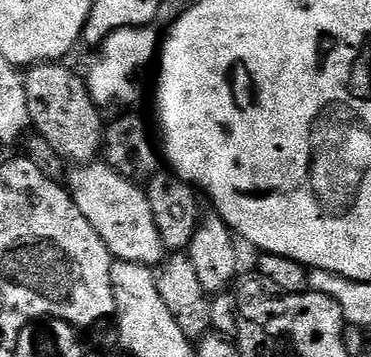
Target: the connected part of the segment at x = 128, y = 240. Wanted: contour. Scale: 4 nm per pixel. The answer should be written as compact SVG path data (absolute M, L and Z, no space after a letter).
M95 159L89 163L79 164L69 170L68 192L70 198L76 203L80 215L84 215L84 219L88 219L88 223L92 223L92 231L96 231L96 235L100 235L100 239L108 247L111 258L151 267L162 264L168 251L160 239L160 231L152 213L152 207L148 203L141 184L124 179L111 165Z

